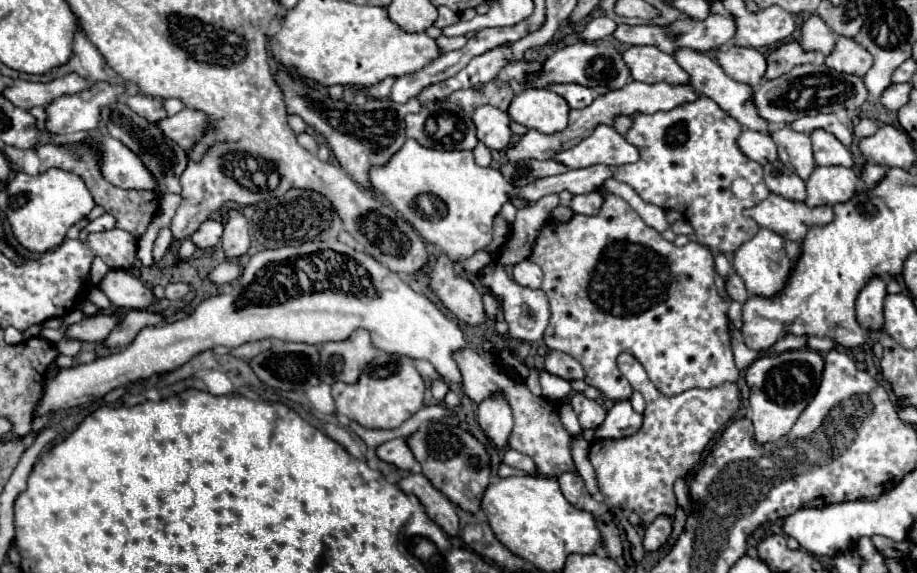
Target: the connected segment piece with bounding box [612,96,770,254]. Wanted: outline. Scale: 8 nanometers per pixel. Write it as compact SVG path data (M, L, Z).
M698 96L694 102L684 102L668 112L634 114L632 126L624 138L638 148L640 160L634 164L612 168L612 178L632 186L644 202L650 202L664 210L680 212L692 224L696 240L708 246L714 254L732 254L760 230L760 226L752 218L744 216L744 210L760 204L770 194L768 186L764 184L762 166L746 158L736 144L740 132L742 124L724 114L716 106L716 102L706 96Z

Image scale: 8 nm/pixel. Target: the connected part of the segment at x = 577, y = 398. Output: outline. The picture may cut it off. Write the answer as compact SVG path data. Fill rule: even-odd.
M574 394L570 398L570 404L578 414L582 428L598 428L606 418L606 410L598 402L588 400L584 394Z

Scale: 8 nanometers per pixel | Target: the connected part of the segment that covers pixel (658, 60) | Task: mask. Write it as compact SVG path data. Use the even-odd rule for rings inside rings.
M632 46L624 52L624 62L632 70L632 78L646 84L668 82L672 86L690 84L690 76L678 66L676 58L654 46Z

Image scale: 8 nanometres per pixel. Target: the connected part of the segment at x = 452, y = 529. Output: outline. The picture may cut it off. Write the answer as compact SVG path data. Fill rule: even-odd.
M408 474L404 476L398 486L406 492L406 494L414 494L422 506L426 508L426 514L448 534L448 536L456 536L458 534L458 516L454 510L454 504L444 498L442 492L438 492L428 478L424 478L422 474Z

